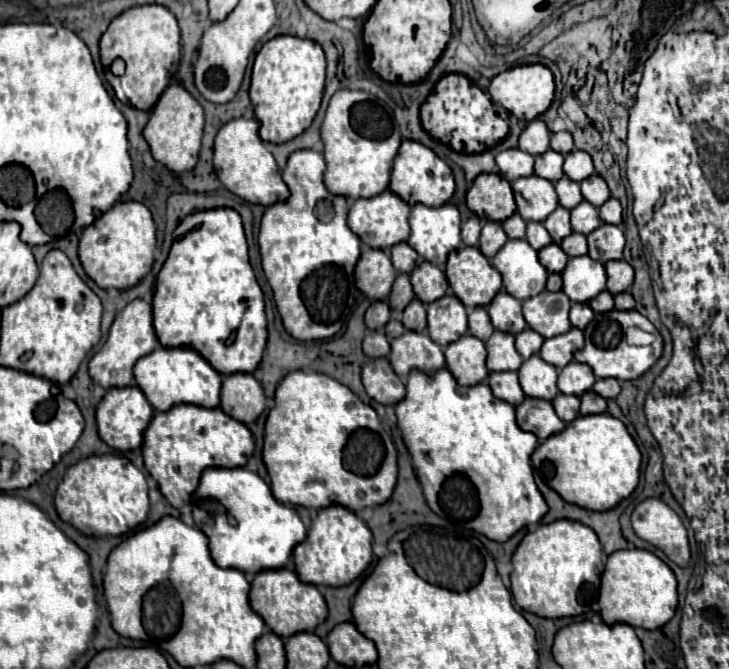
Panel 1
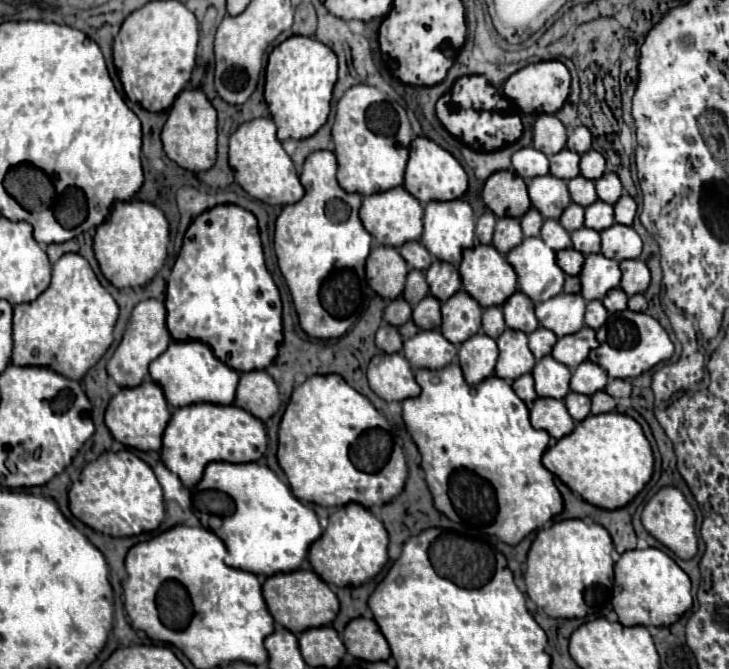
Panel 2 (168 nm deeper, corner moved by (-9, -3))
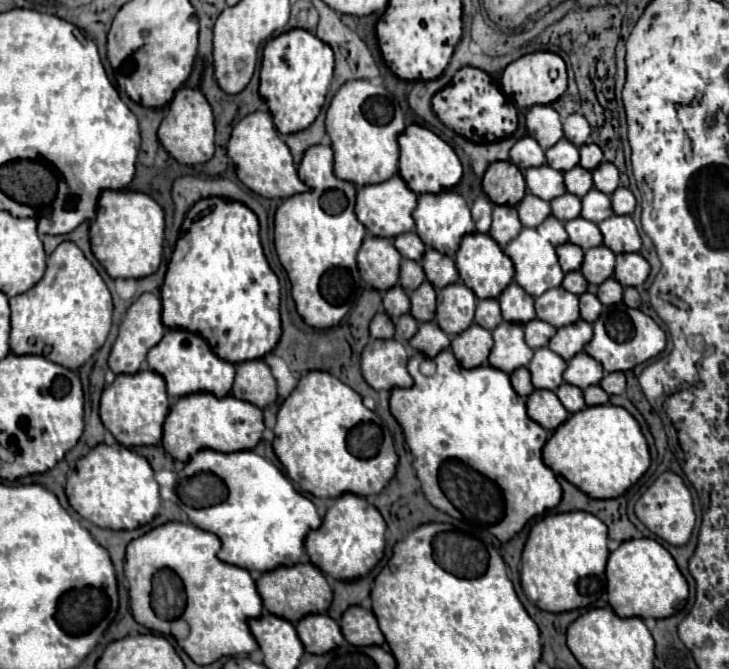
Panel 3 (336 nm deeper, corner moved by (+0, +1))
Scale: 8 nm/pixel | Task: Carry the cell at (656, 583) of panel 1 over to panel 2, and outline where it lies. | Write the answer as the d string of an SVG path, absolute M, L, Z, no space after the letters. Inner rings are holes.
M648 547L644 551L632 549L622 553L620 559L616 561L612 607L622 625L668 627L676 623L690 609L690 605L692 605L690 579L664 551L654 547Z

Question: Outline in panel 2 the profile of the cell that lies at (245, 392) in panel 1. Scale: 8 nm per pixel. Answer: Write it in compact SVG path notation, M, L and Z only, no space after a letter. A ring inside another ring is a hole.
M266 371L242 373L234 405L254 413L260 421L270 419L280 407L280 393L274 379Z

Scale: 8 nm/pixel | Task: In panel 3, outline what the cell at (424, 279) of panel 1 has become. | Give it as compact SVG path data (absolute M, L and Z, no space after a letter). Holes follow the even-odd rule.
M429 249L421 261L427 279L431 281L431 285L435 289L443 289L445 285L457 283L459 281L459 273L455 267L455 261L435 249Z

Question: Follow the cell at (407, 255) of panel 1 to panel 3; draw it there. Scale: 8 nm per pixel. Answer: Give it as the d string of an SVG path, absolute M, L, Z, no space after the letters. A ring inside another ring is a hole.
M409 231L409 233L401 233L393 239L397 251L407 257L407 259L413 259L413 261L421 261L423 259L423 253L425 253L425 245L423 241L419 239L419 235L415 231Z

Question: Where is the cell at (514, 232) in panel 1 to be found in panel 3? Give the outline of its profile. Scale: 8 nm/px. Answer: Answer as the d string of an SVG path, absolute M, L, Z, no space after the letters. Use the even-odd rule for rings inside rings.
M527 193L523 197L523 201L517 205L517 211L519 211L519 219L521 219L523 227L537 227L537 225L541 225L541 221L545 221L545 217L551 215L549 203L539 199L533 193Z

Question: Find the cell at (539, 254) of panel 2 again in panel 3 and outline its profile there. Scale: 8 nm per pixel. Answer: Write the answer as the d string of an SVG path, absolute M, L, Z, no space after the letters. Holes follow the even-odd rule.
M523 227L521 233L509 241L505 253L515 265L515 281L533 297L559 287L565 277L555 247L535 229Z

